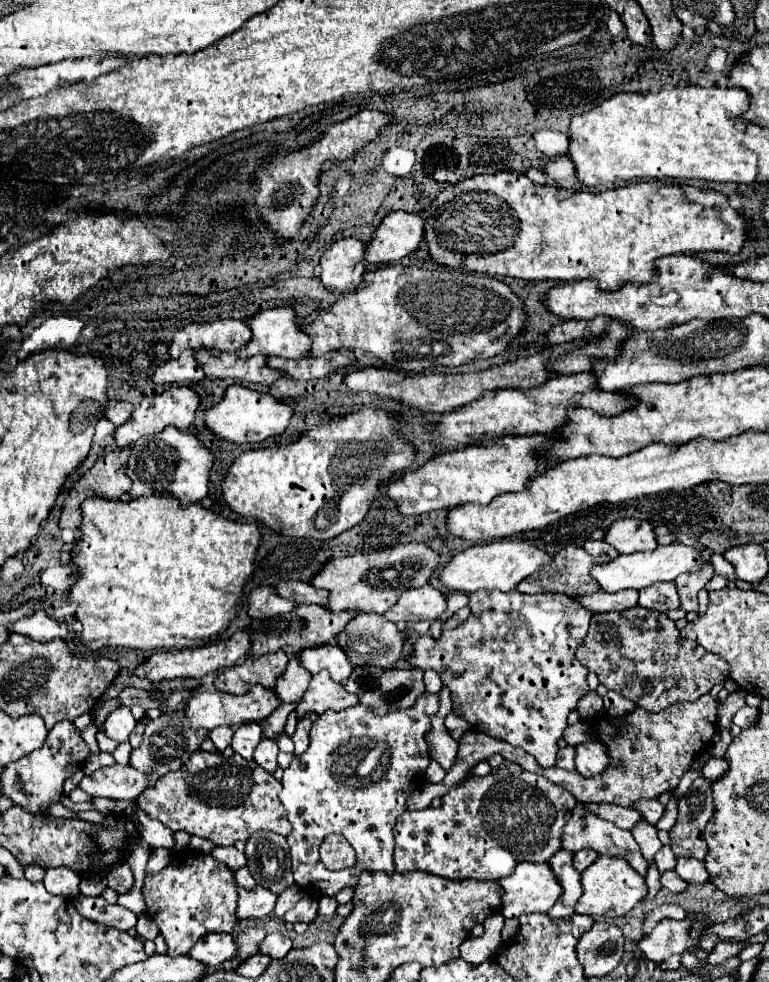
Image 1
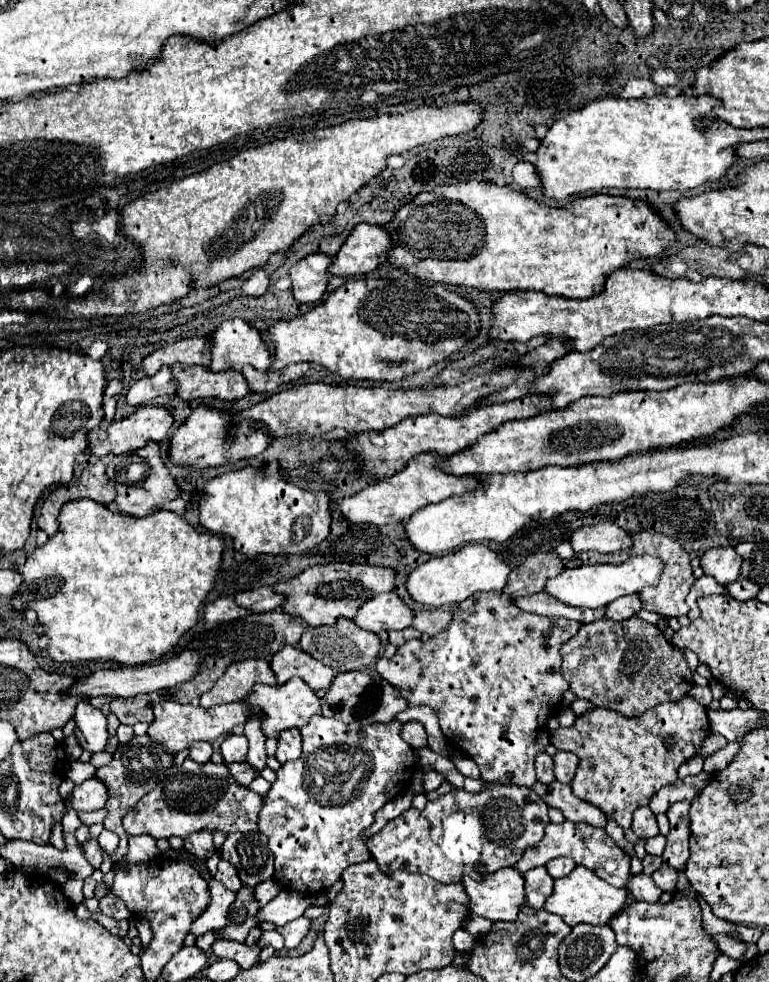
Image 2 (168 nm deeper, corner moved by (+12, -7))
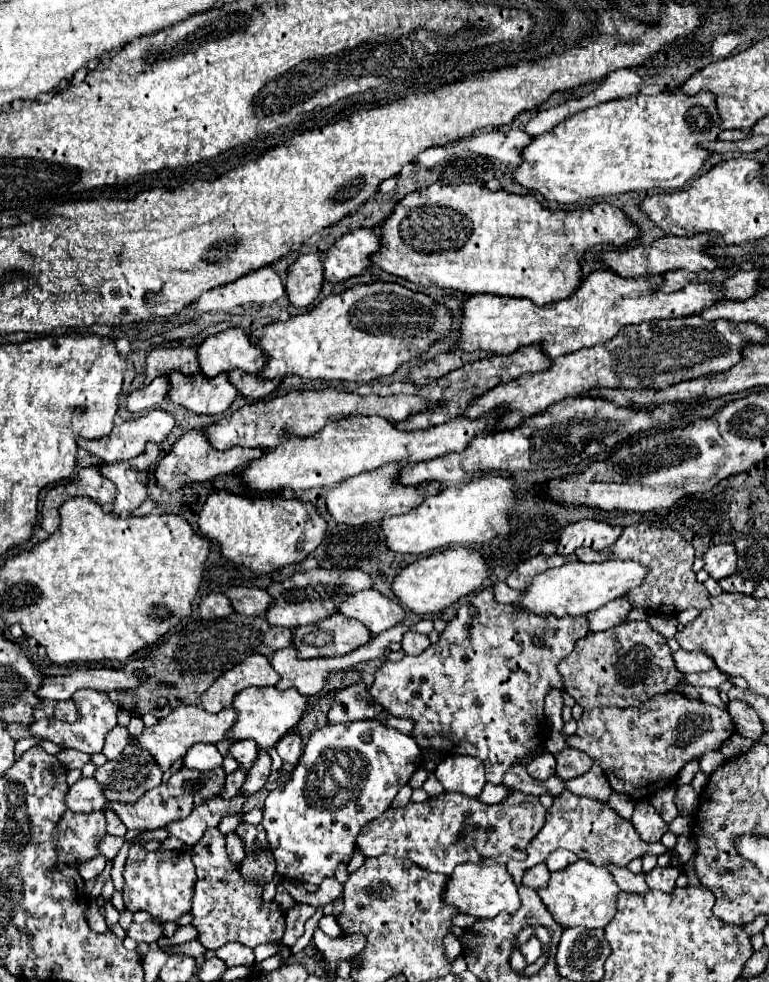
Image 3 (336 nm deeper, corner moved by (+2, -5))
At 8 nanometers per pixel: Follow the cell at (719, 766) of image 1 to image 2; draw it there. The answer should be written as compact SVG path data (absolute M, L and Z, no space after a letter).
M706 771L686 777L686 779L678 779L674 785L662 787L650 801L650 809L654 813L664 813L668 811L668 807L676 801L692 801L702 789L704 785L710 781L710 775Z

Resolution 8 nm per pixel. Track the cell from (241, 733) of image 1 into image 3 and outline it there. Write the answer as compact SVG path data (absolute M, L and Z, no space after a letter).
M250 739L236 741L236 743L230 745L230 755L242 765L240 769L248 771L258 757L258 745L254 745L254 741L250 741Z

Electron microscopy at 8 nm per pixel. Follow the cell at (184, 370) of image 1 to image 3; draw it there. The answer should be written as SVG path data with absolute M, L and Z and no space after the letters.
M158 377L150 385L132 391L126 397L126 409L130 413L150 411L156 409L164 399L166 399L166 377Z

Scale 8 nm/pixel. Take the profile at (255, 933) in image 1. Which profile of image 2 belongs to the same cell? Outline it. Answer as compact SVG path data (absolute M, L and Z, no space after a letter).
M242 887L242 889L236 893L236 900L232 904L230 914L228 915L228 919L230 919L230 921L234 921L234 919L236 919L235 914L240 907L246 907L248 911L252 911L252 914L251 912L247 912L246 917L250 917L250 915L256 915L256 913L258 913L258 909L260 909L260 907L258 907L258 903L256 903L256 901L254 901L254 897L252 897L252 889L250 889L250 887Z

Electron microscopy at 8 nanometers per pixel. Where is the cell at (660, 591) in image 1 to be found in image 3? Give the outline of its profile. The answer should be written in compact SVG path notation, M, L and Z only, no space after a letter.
M614 599L614 601L608 601L606 605L602 605L600 609L596 609L594 613L588 613L586 615L586 621L588 621L588 631L596 633L596 631L606 631L610 627L616 627L624 621L624 617L630 613L630 603L628 599Z

